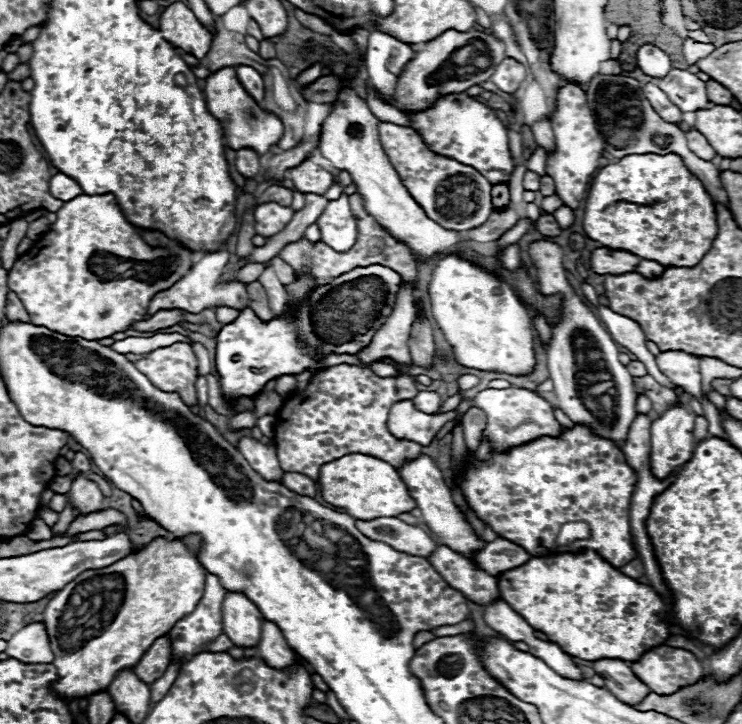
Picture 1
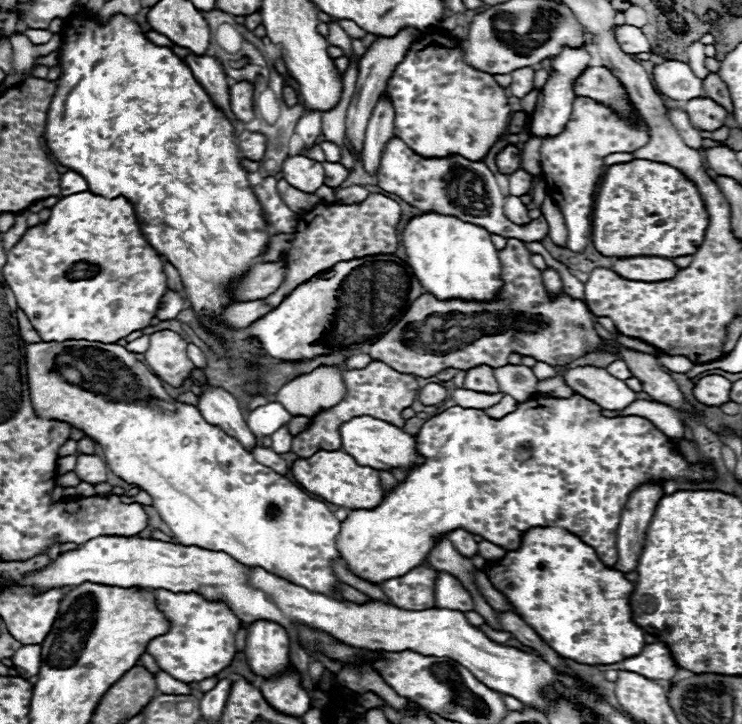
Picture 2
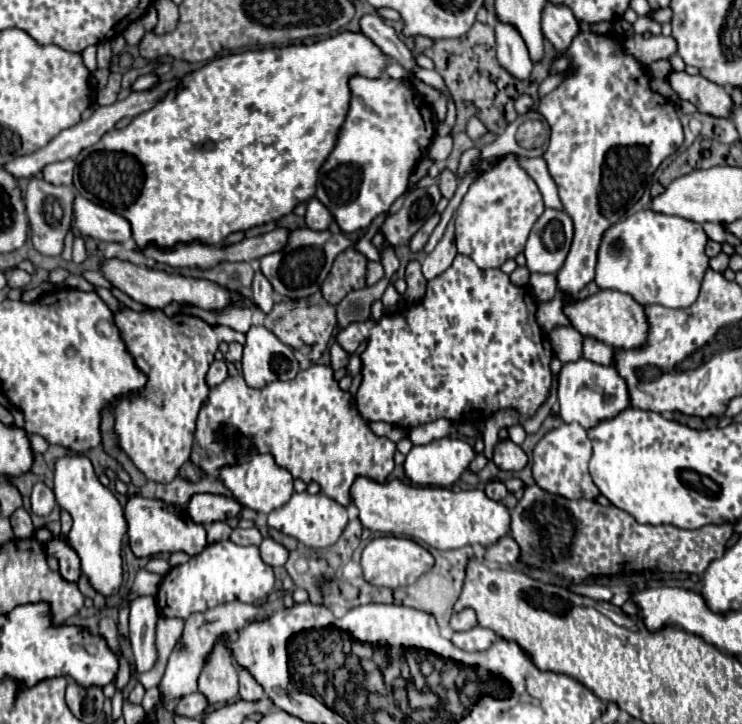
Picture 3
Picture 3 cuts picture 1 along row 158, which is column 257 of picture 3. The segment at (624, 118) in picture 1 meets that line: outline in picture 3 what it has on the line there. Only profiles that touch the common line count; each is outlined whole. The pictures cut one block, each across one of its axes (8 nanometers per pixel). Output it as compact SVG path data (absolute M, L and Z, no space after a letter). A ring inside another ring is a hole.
M238 668L238 676L240 676L240 698L246 702L258 702L264 698L264 690L260 688L260 684L256 684L256 680L252 680L252 676L248 676L248 672L244 672L244 668Z

